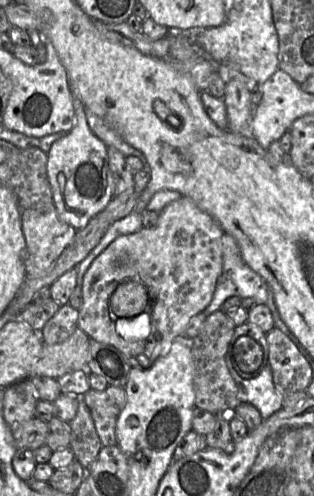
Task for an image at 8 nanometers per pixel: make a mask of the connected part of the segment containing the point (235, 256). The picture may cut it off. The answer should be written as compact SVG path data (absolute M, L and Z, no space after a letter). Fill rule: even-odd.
M224 233L221 241L222 272L212 300L202 312L207 317L220 310L225 300L232 296L241 299L253 298L257 304L265 304L268 299L269 286L244 262L234 237Z

